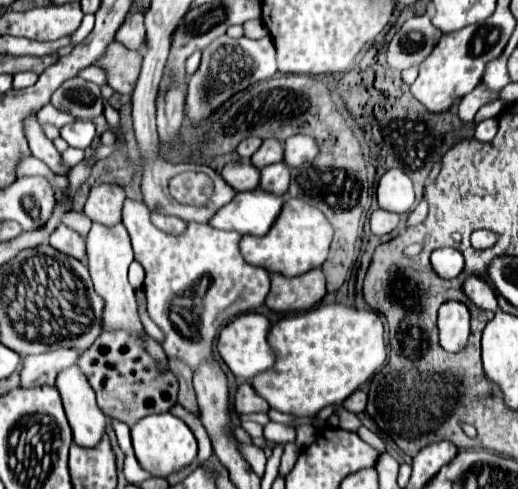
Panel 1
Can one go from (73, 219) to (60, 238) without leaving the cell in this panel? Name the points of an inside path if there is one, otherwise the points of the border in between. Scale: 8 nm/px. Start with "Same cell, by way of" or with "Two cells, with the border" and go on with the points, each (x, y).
Two cells, with the border (62, 224), (65, 224), (67, 227), (73, 229), (73, 231), (80, 233), (81, 237), (83, 237), (84, 240), (86, 240)

